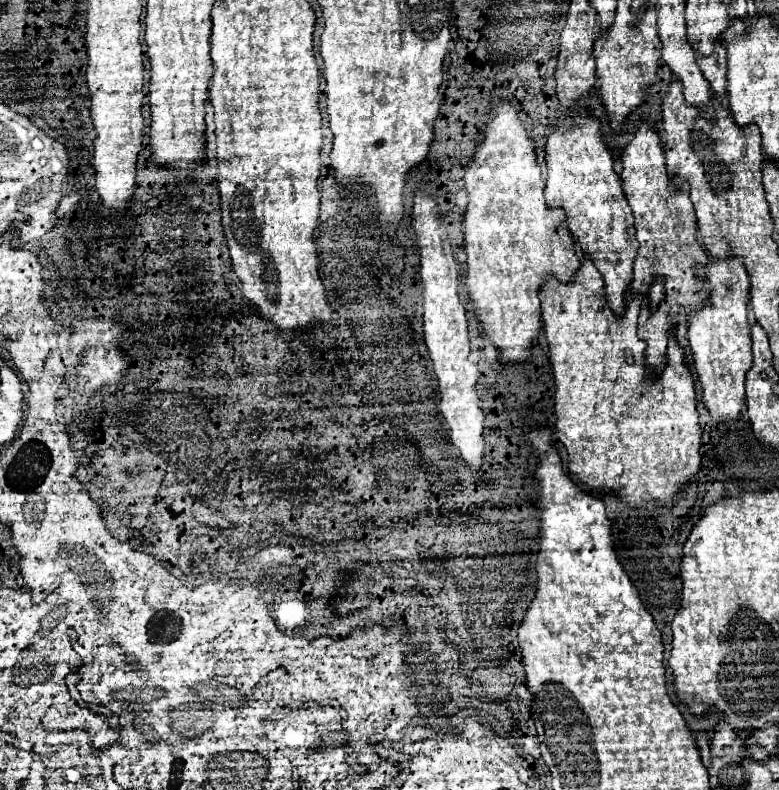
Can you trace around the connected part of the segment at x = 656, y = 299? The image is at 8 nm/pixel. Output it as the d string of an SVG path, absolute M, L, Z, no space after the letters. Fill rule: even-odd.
M656 278L656 282L650 286L650 298L652 298L652 308L658 308L658 304L664 300L664 278Z

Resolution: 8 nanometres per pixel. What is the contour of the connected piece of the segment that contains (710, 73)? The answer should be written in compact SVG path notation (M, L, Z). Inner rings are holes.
M718 44L710 56L696 56L696 58L698 58L698 66L700 66L704 78L710 82L714 94L720 98L728 98L728 90L726 90L728 58L726 58L724 44Z

